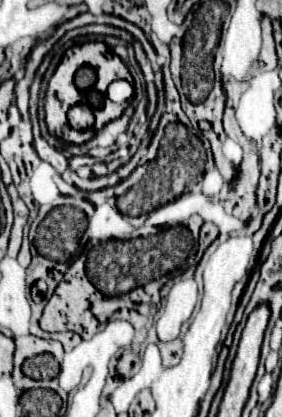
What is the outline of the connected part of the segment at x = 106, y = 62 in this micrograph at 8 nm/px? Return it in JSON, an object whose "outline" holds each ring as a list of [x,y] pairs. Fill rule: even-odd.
{"outline":[[[85,43],[71,47],[65,57],[61,59],[55,75],[71,75],[73,69],[77,71],[81,65],[91,65],[97,71],[97,91],[105,97],[107,87],[115,79],[133,81],[125,63],[105,45],[105,43]]]}

